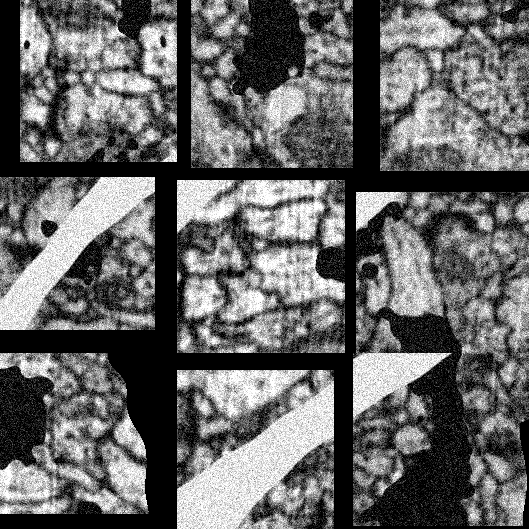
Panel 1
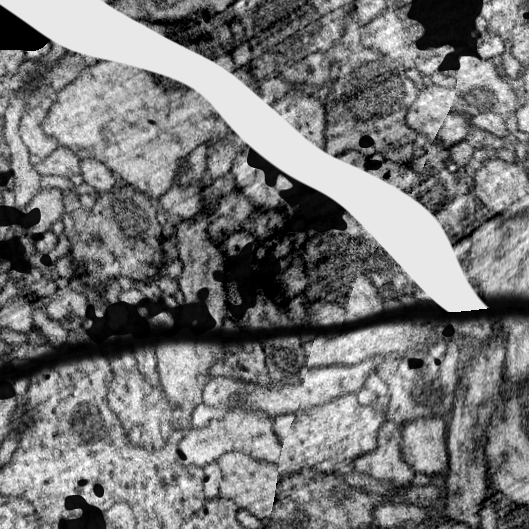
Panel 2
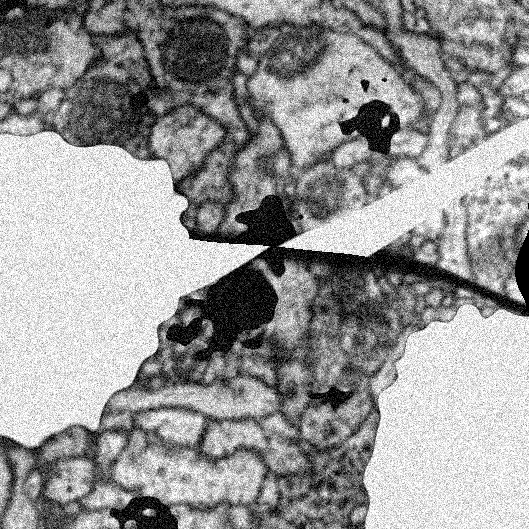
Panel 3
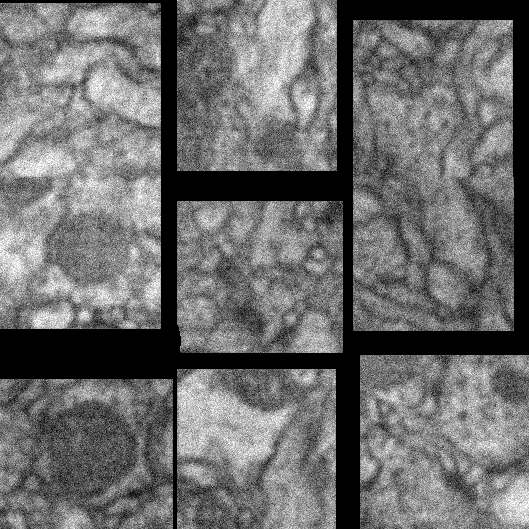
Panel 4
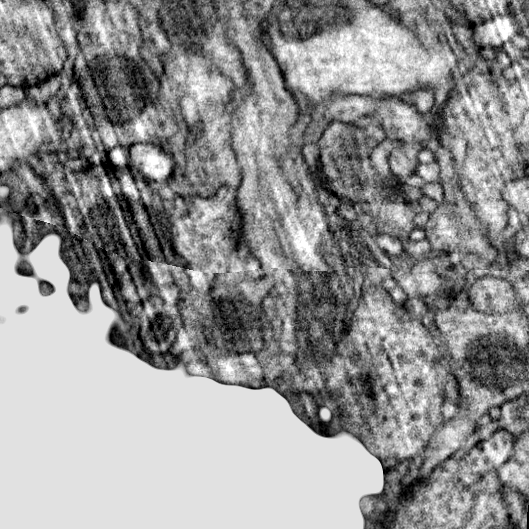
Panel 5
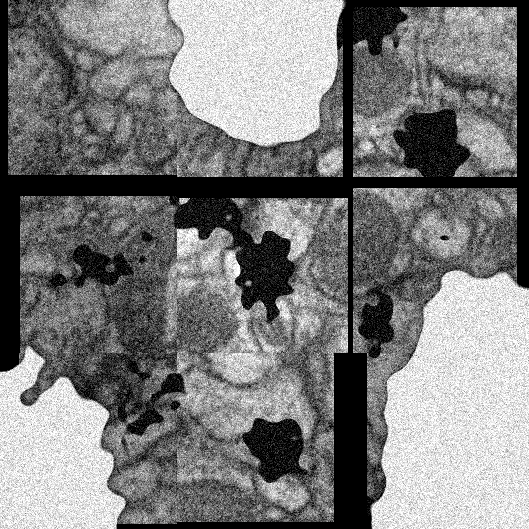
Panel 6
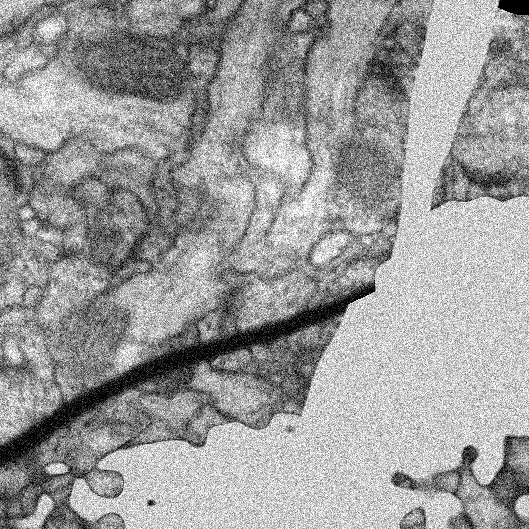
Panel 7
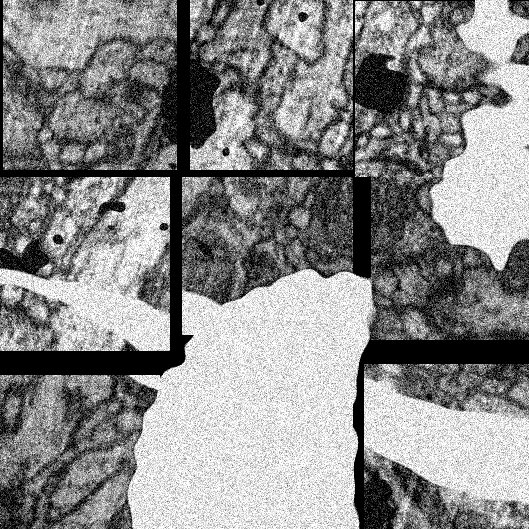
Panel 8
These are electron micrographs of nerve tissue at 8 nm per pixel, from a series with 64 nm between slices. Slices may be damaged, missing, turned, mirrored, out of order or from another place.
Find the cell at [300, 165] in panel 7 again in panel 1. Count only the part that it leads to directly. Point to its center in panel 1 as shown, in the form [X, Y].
[171, 52]

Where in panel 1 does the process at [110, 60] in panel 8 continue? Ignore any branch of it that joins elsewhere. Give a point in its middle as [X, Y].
[411, 441]

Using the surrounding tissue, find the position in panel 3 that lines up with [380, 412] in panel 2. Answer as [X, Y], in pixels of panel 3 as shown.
[109, 454]

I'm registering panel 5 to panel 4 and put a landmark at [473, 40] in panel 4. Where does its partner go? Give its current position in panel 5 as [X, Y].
[440, 26]

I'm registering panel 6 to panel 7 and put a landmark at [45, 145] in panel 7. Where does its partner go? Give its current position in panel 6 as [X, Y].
[105, 53]

